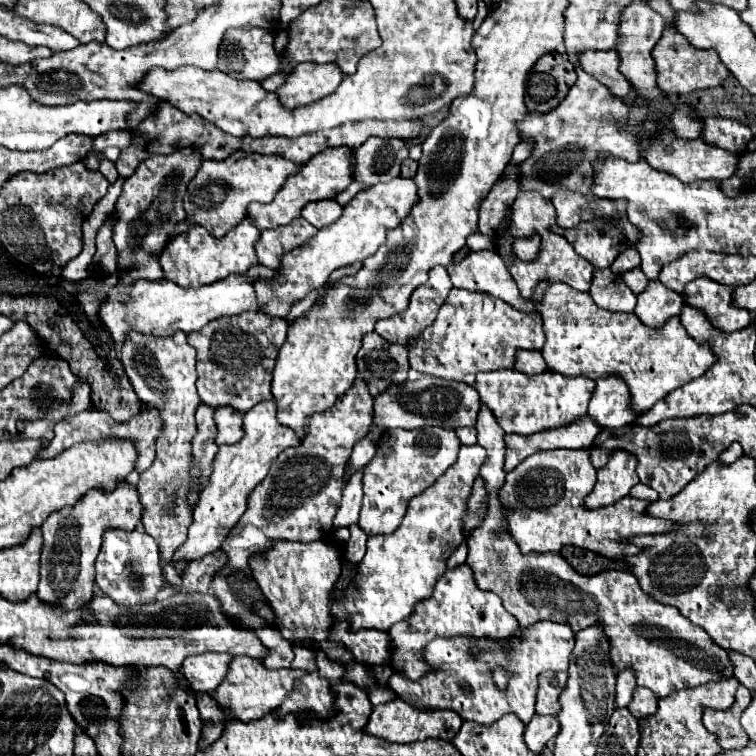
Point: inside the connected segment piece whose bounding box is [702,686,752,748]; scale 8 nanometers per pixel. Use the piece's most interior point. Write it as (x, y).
(726, 725)

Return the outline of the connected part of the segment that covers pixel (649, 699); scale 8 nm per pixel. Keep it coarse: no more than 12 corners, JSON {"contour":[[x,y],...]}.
{"contour":[[636,688],[630,710],[636,718],[654,714],[656,698],[648,688]]}

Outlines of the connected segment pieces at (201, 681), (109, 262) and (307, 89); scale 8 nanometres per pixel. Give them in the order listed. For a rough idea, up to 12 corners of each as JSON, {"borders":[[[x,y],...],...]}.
{"borders":[[[188,656],[182,670],[194,690],[214,692],[232,656]],[[112,230],[96,234],[94,264],[106,274],[116,272]],[[298,64],[278,88],[286,108],[332,94],[336,64]]]}

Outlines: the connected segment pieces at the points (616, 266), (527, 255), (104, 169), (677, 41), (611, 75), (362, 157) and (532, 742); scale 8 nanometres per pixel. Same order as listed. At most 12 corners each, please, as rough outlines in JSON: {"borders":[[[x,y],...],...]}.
{"borders":[[[626,248],[610,266],[616,274],[624,274],[640,264],[640,254]],[[540,238],[516,240],[514,254],[522,260],[536,258]],[[98,154],[98,172],[102,172],[110,182],[118,178],[114,162]],[[664,30],[652,50],[658,88],[688,94],[730,76],[716,52]],[[588,50],[580,62],[612,94],[632,94],[616,50]],[[366,140],[354,178],[366,186],[400,174],[404,140]],[[540,716],[526,726],[526,746],[542,752],[558,734],[556,716]]]}

